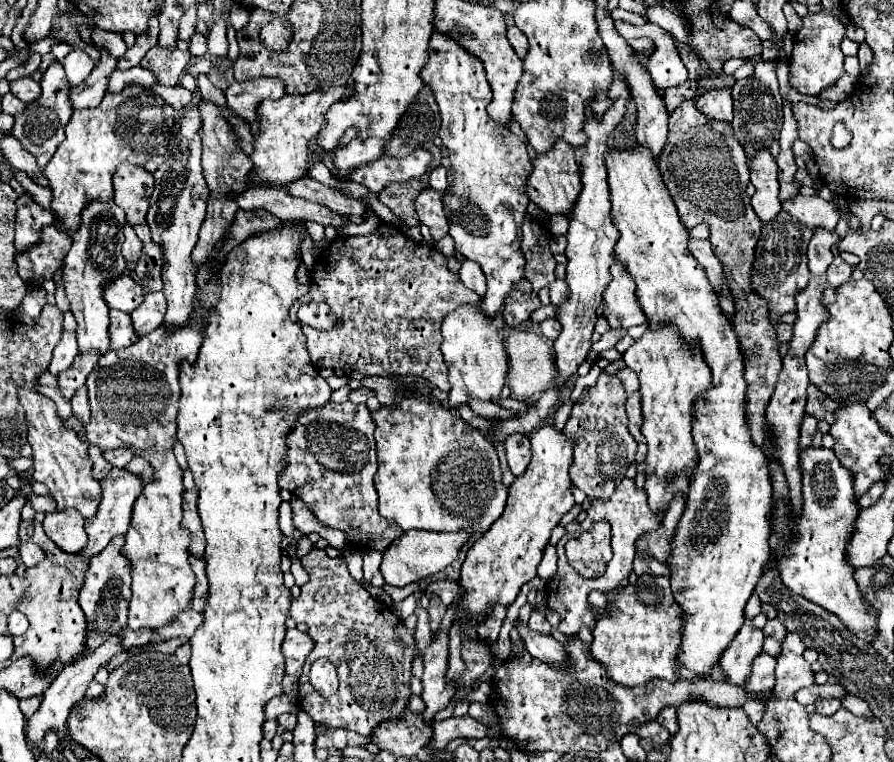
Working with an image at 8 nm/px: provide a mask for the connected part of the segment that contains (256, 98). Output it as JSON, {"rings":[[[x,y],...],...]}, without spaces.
{"rings":[[[259,77],[247,81],[235,81],[227,91],[227,105],[233,113],[243,117],[245,121],[259,119],[259,105],[263,99],[279,99],[285,95],[285,83],[273,77]]]}

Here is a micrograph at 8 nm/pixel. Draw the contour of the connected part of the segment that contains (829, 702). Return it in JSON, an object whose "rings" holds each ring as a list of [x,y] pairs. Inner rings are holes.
{"rings":[[[819,699],[815,707],[817,707],[817,713],[821,715],[833,715],[841,709],[841,701],[839,699]]]}

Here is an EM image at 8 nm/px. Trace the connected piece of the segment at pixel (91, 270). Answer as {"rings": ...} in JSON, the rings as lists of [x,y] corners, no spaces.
{"rings":[[[91,201],[87,209],[81,213],[81,227],[71,235],[71,249],[65,257],[65,269],[63,269],[63,283],[65,293],[71,303],[71,313],[77,321],[77,343],[79,351],[87,349],[99,349],[109,351],[109,311],[107,305],[103,305],[103,297],[99,297],[99,291],[103,289],[103,281],[111,281],[111,277],[119,277],[119,273],[125,271],[125,261],[121,255],[123,245],[123,229],[127,225],[123,209],[119,209],[113,201]]]}

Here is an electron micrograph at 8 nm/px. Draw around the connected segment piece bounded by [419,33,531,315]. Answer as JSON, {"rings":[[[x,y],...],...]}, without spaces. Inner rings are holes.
{"rings":[[[433,33],[429,39],[429,61],[421,69],[419,77],[427,87],[431,87],[433,97],[441,115],[439,137],[447,147],[451,167],[447,169],[447,189],[443,191],[443,211],[449,219],[449,235],[455,241],[455,249],[465,255],[465,259],[481,265],[487,277],[487,293],[481,301],[481,309],[485,315],[495,315],[503,305],[507,293],[515,283],[523,279],[525,259],[519,253],[519,229],[523,225],[523,217],[527,211],[529,197],[525,193],[525,179],[531,173],[531,159],[527,155],[525,143],[511,133],[507,127],[499,125],[487,115],[487,105],[491,103],[491,87],[487,85],[483,65],[475,61],[465,49],[459,49],[451,37],[441,37]]]}

